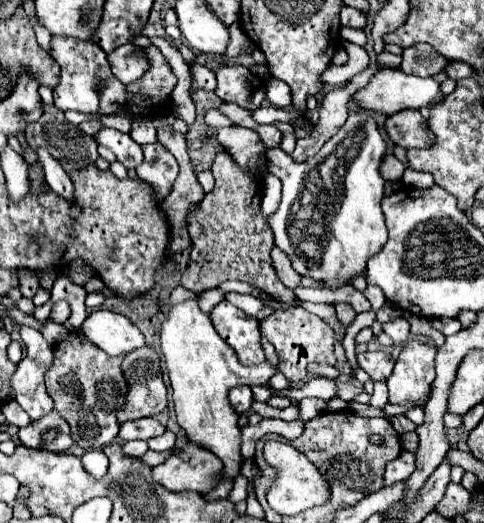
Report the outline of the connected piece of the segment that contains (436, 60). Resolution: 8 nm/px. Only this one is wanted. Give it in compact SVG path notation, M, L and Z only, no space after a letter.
M427 43L409 47L403 51L403 61L401 61L401 71L409 75L419 75L419 77L431 77L443 71L447 65L447 59L433 51Z

